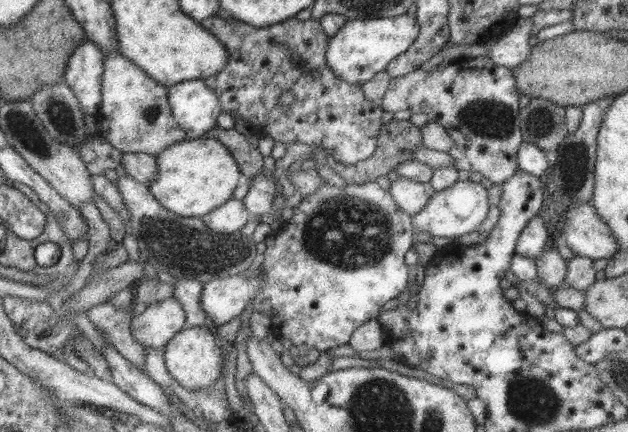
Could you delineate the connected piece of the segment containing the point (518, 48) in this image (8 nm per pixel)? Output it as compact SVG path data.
M530 17L518 18L514 26L486 50L490 62L512 70L528 60L531 50L528 40L533 34L532 28Z

